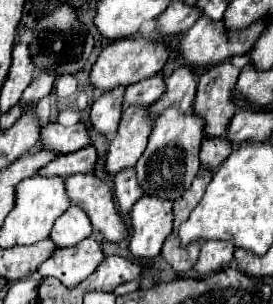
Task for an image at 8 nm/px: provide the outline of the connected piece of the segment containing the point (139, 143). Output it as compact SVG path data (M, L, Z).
M126 107L118 133L106 153L106 171L116 175L124 169L132 169L146 149L150 131L152 121L148 119L148 111L144 107Z

